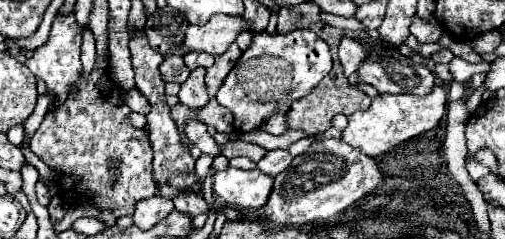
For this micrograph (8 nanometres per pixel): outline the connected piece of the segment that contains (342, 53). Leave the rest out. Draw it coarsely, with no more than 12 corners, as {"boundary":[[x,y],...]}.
{"boundary":[[342,39],[338,57],[344,75],[366,59],[366,49],[352,39]]}

